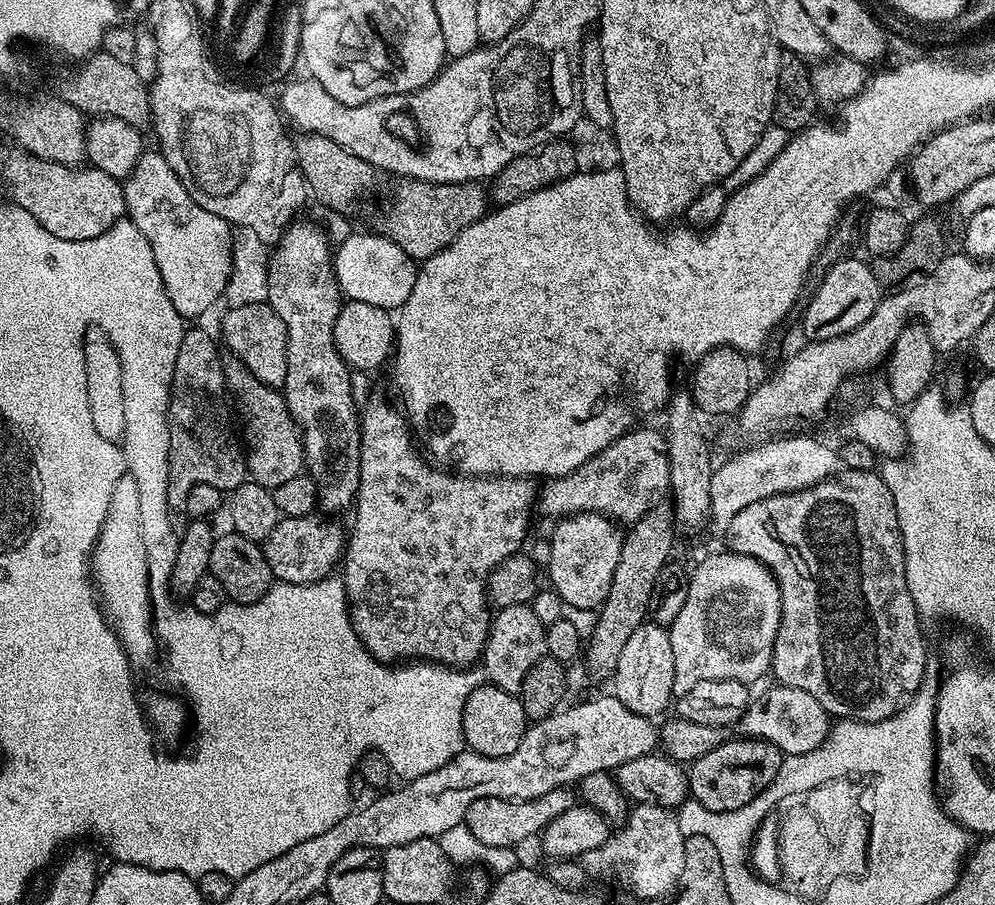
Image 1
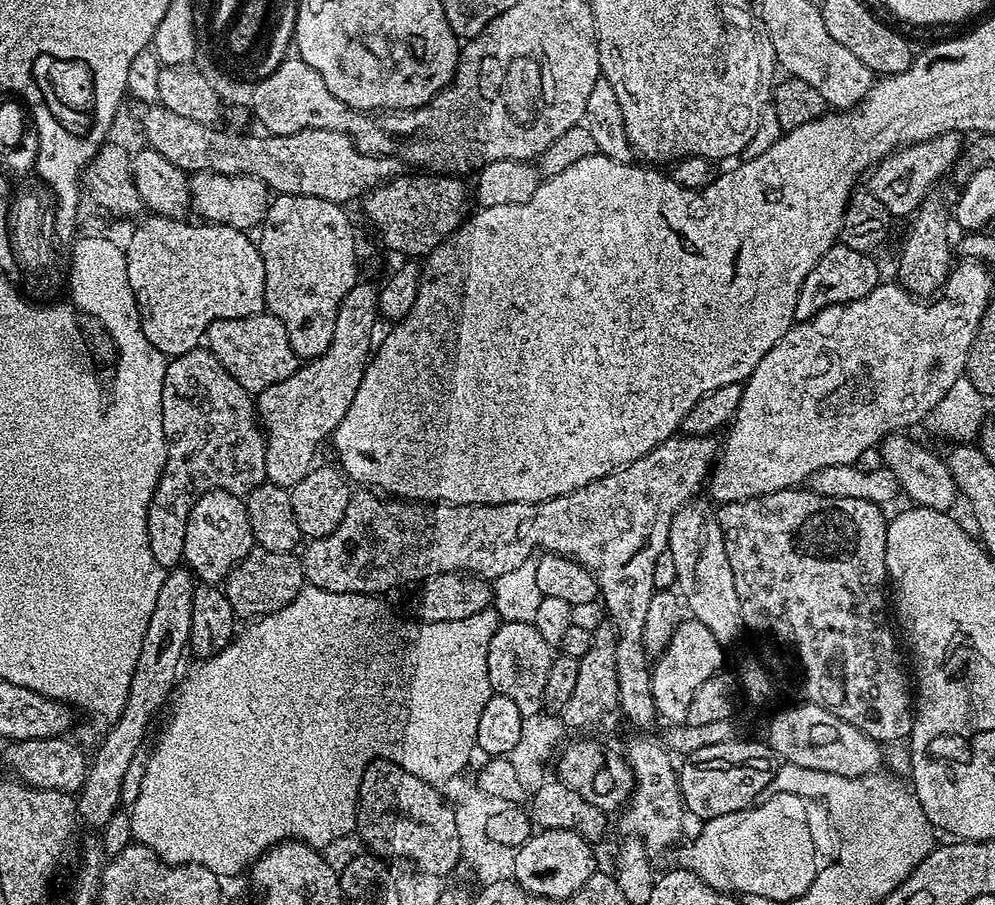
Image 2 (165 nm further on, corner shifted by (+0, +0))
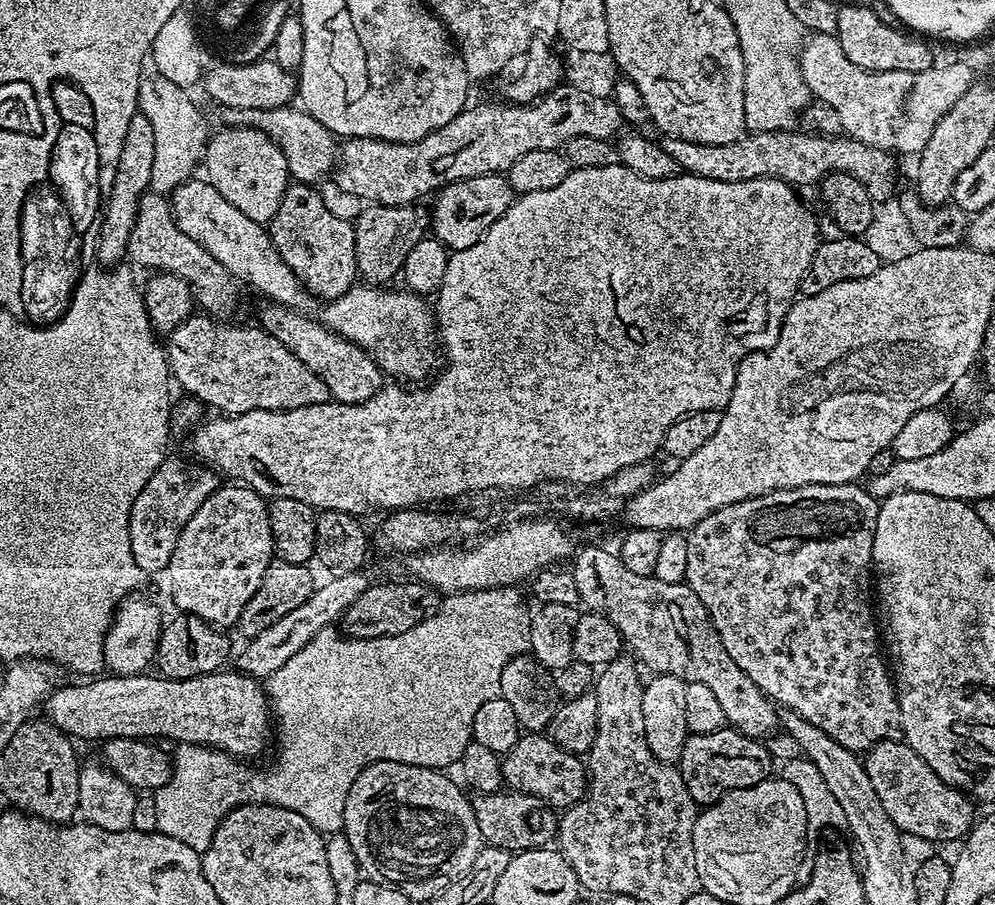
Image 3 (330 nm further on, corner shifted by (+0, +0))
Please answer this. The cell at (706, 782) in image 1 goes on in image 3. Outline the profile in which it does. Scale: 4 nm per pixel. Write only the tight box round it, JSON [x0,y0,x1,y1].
[678,726,774,806]

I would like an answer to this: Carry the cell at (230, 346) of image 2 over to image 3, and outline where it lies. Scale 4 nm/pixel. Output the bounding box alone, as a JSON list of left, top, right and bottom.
[166,314,330,414]

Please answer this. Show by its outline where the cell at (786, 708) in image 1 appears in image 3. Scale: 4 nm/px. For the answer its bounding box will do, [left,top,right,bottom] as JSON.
[863,739,978,841]

